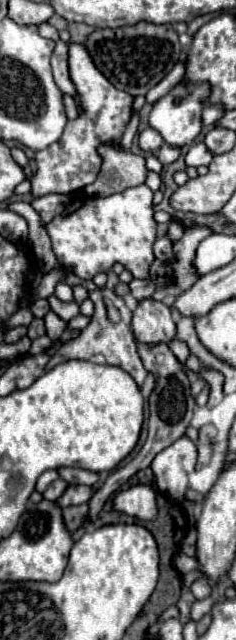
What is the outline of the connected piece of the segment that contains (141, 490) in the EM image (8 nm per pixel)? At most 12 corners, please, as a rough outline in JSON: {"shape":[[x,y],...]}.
{"shape":[[139,483],[115,493],[113,509],[141,521],[157,517],[157,495]]}

